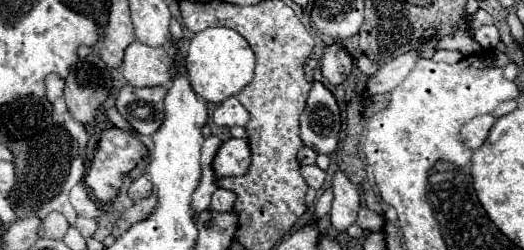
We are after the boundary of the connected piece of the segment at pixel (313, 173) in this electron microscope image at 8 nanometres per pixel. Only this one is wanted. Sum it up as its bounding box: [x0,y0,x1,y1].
[301,165,327,189]

